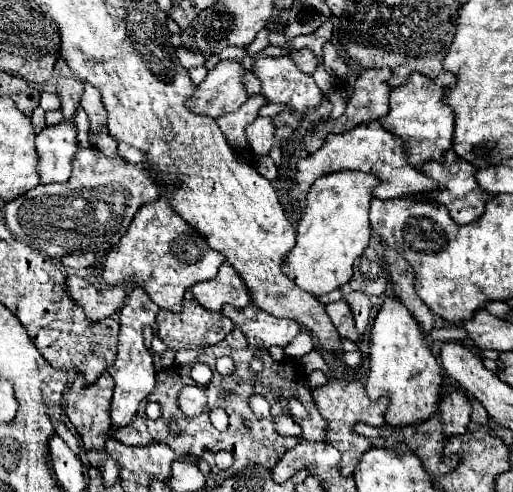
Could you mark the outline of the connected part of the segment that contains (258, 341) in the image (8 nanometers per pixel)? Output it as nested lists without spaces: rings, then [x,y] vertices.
[[[222,306],[220,310],[226,318],[234,322],[236,328],[246,334],[250,346],[258,350],[268,350],[270,346],[288,346],[290,340],[300,332],[300,324],[294,320],[282,320],[256,306],[246,306],[242,310],[234,306]]]

